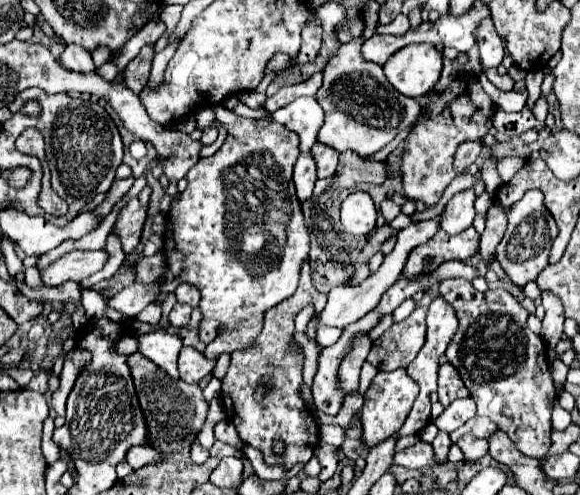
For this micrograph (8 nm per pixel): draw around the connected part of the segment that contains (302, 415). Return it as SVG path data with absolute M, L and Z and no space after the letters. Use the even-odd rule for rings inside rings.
M304 261L300 271L300 283L296 293L290 299L284 299L284 303L278 303L268 313L264 313L264 325L260 335L256 337L256 343L248 347L248 351L236 351L230 359L230 367L222 379L222 403L226 409L226 419L230 419L236 425L236 431L240 439L246 445L256 447L262 451L264 461L268 465L280 463L290 469L294 463L306 463L314 455L312 443L312 417L300 397L300 385L302 385L302 355L292 355L288 351L288 341L294 335L294 317L302 307L312 303L316 311L322 311L326 305L326 295L318 293L310 279L310 267L308 261ZM268 375L274 379L274 387L264 397L264 401L254 401L252 393L260 379ZM282 441L284 453L274 453L274 445Z

